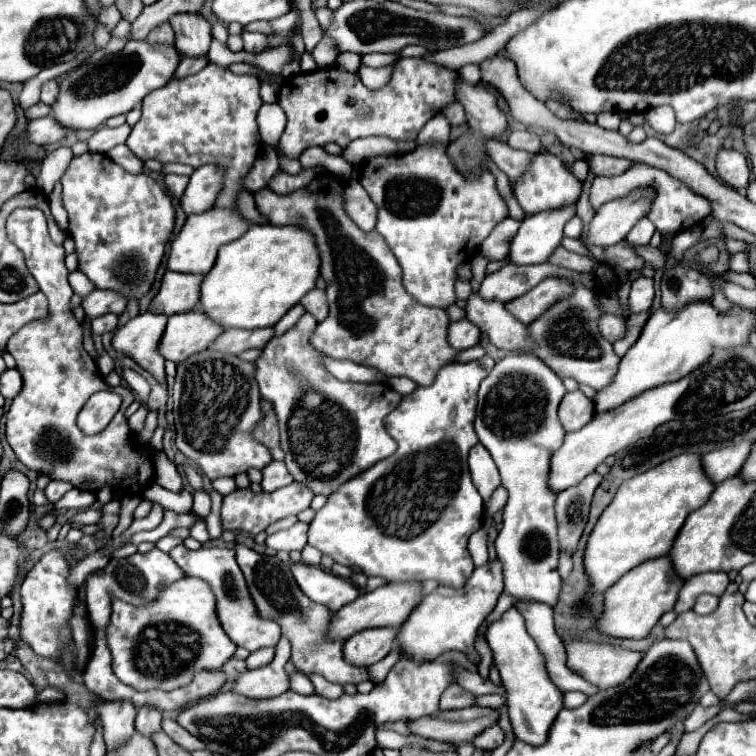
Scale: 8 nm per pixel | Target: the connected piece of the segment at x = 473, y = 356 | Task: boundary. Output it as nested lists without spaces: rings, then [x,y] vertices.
[[[477,344],[477,346],[473,346],[473,348],[465,350],[465,352],[461,352],[457,362],[471,362],[471,360],[479,360],[479,358],[483,358],[483,356],[485,356],[485,350],[483,350],[481,344]]]

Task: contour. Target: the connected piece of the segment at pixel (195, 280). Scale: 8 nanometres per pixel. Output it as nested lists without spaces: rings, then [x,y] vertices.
[[[167,272],[161,284],[159,294],[153,298],[149,310],[155,314],[183,314],[197,308],[197,300],[201,298],[201,280],[205,276],[197,274],[179,274]]]

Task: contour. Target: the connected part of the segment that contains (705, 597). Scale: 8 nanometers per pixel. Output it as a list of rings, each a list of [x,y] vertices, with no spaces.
[[[701,594],[701,596],[697,598],[693,610],[695,610],[697,614],[709,614],[709,612],[713,612],[713,610],[717,608],[717,604],[719,604],[719,598],[717,598],[717,596],[713,596],[713,594]]]

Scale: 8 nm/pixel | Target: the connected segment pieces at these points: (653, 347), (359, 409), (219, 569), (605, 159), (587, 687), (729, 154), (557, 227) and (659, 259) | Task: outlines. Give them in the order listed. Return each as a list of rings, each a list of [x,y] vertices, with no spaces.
[[[691,302],[679,312],[665,312],[663,308],[653,310],[649,322],[643,328],[641,338],[623,356],[617,376],[607,388],[595,394],[595,412],[613,410],[649,388],[681,380],[683,376],[699,368],[703,362],[707,362],[713,354],[713,348],[733,348],[745,344],[753,326],[755,312],[745,310],[741,306],[735,306],[725,314],[715,310],[709,302]]]
[[[307,312],[307,314],[303,314],[303,318],[301,318],[301,320],[299,320],[299,322],[297,322],[289,332],[285,332],[283,336],[275,336],[275,338],[271,338],[269,344],[263,348],[263,354],[261,354],[261,356],[257,358],[257,362],[255,362],[255,366],[257,366],[255,378],[257,378],[257,384],[259,384],[261,396],[267,398],[267,400],[271,400],[273,406],[275,406],[275,412],[277,412],[277,418],[279,418],[279,428],[281,428],[281,448],[283,448],[283,452],[285,452],[285,464],[287,464],[291,476],[295,478],[295,482],[305,484],[307,488],[311,488],[313,494],[329,496],[329,494],[333,494],[333,492],[335,492],[343,482],[347,482],[347,480],[335,480],[335,476],[339,476],[343,468],[347,468],[349,464],[353,464],[353,476],[357,476],[357,474],[361,474],[363,470],[367,470],[369,466],[373,466],[375,462],[383,460],[383,458],[387,458],[387,456],[391,456],[391,454],[395,452],[395,440],[387,434],[387,430],[385,430],[385,426],[383,426],[383,418],[385,418],[385,416],[387,416],[387,414],[389,414],[389,412],[399,404],[401,396],[399,396],[395,390],[391,390],[387,384],[341,382],[341,380],[337,380],[333,374],[329,374],[329,372],[325,370],[325,366],[321,364],[321,356],[323,356],[323,352],[319,352],[317,348],[313,348],[311,342],[309,342],[309,338],[311,338],[315,326],[317,326],[317,320]]]
[[[179,544],[169,552],[169,556],[179,564],[179,568],[187,576],[197,576],[197,578],[209,582],[209,586],[213,588],[213,592],[217,596],[217,614],[219,614],[221,626],[233,638],[233,642],[237,646],[243,646],[249,652],[255,652],[259,648],[275,646],[279,642],[279,638],[281,638],[279,624],[257,616],[257,608],[249,596],[249,590],[247,590],[243,572],[237,566],[233,548],[199,548],[193,552],[193,550],[187,550],[183,544]]]
[[[585,154],[585,160],[589,164],[589,172],[595,176],[617,176],[631,168],[633,160],[625,158],[613,158],[605,154]]]
[[[521,602],[515,608],[523,614],[527,622],[527,632],[533,636],[539,650],[545,654],[551,680],[563,692],[579,690],[587,696],[593,696],[599,688],[595,684],[589,684],[587,680],[583,680],[581,676],[577,676],[575,672],[567,668],[565,648],[561,644],[561,638],[555,634],[555,626],[553,626],[553,608],[549,608],[547,604],[537,604],[537,602],[525,602],[525,604]]]
[[[719,150],[717,156],[717,172],[719,178],[723,180],[723,184],[731,186],[731,188],[743,188],[749,182],[749,166],[743,154],[735,152],[735,150]]]
[[[575,204],[553,212],[525,216],[517,236],[511,240],[511,264],[541,264],[561,244],[563,226],[575,216]]]
[[[633,246],[637,250],[637,254],[641,254],[646,258],[647,263],[654,264],[655,269],[660,269],[665,266],[667,256],[663,252],[659,252],[658,248],[651,248],[651,246]]]

